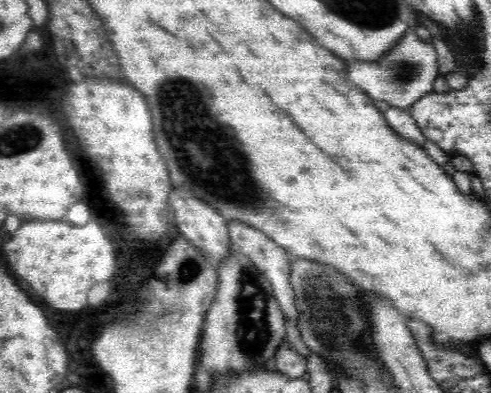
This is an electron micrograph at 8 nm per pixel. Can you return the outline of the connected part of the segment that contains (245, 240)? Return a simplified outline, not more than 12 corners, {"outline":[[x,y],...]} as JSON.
{"outline":[[227,220],[231,244],[272,285],[284,318],[297,320],[290,253],[264,231]]}

